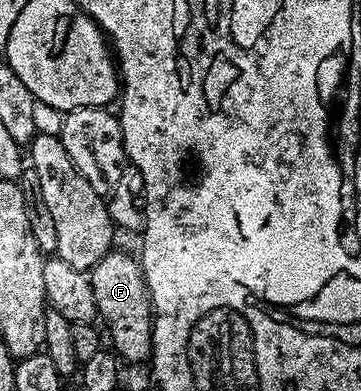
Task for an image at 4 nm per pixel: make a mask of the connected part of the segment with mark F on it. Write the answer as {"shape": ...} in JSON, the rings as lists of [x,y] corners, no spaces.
{"shape":[[[111,250],[107,252],[106,256],[101,261],[99,261],[98,264],[93,265],[93,267],[89,269],[88,275],[90,277],[90,282],[92,284],[92,294],[96,296],[96,306],[98,307],[98,314],[101,323],[103,322],[106,323],[107,333],[105,332],[105,335],[108,337],[108,340],[109,340],[108,335],[110,335],[110,340],[112,343],[114,343],[114,345],[112,345],[113,351],[117,353],[117,355],[121,357],[123,361],[131,360],[131,362],[134,364],[140,363],[141,360],[149,361],[151,359],[152,349],[154,346],[154,322],[152,319],[152,305],[150,303],[150,291],[146,289],[146,279],[142,277],[141,263],[139,263],[139,261],[135,259],[135,257],[133,260],[133,258],[130,257],[129,254],[126,252],[117,252],[117,250]]]}

